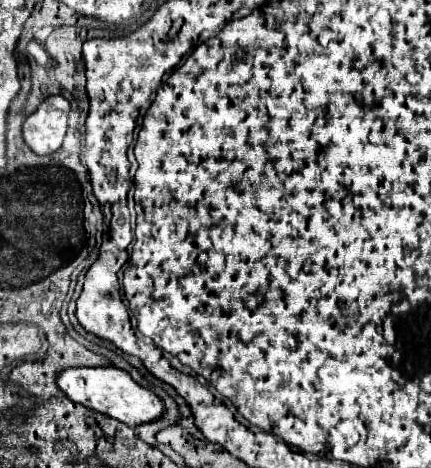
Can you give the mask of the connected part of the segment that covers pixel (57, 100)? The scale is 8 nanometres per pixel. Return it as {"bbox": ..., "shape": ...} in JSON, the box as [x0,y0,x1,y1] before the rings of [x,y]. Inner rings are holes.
{"bbox":[21,94,71,154],"shape":[[[61,94],[45,98],[39,108],[23,122],[21,136],[35,154],[51,154],[59,150],[67,132],[67,114],[71,106]]]}

